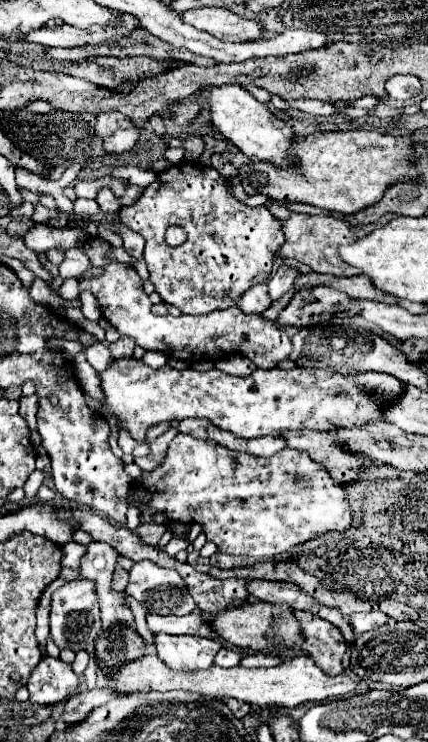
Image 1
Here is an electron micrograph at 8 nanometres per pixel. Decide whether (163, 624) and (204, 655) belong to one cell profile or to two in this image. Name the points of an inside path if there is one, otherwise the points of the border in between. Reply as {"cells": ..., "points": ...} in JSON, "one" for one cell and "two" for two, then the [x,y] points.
{"cells":"two","points":[[156,634],[167,633],[168,635],[177,636],[195,635],[207,638],[215,638]]}

